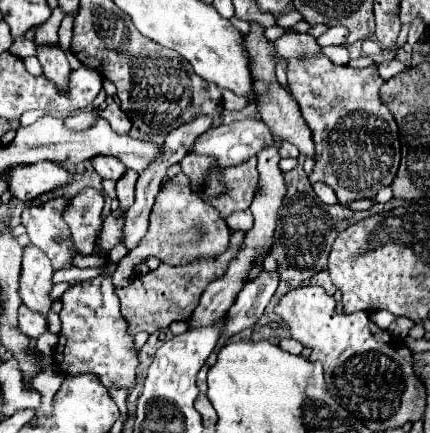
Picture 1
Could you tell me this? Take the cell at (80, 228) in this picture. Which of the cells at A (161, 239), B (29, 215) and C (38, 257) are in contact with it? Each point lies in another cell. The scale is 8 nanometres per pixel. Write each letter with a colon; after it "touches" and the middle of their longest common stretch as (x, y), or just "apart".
A: apart
B: touches (69, 228)
C: apart

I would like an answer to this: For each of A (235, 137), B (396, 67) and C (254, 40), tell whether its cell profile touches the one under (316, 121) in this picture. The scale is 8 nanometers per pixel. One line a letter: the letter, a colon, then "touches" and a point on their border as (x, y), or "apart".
A: apart
B: touches (378, 72)
C: touches (305, 121)

